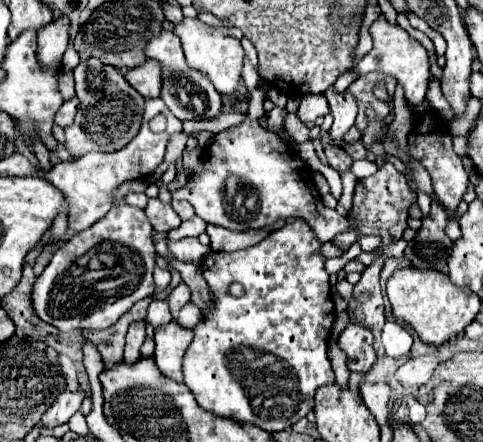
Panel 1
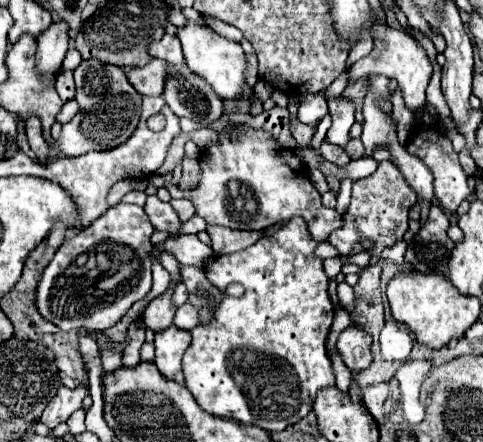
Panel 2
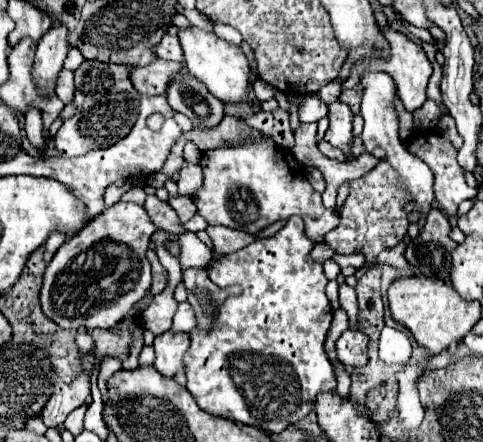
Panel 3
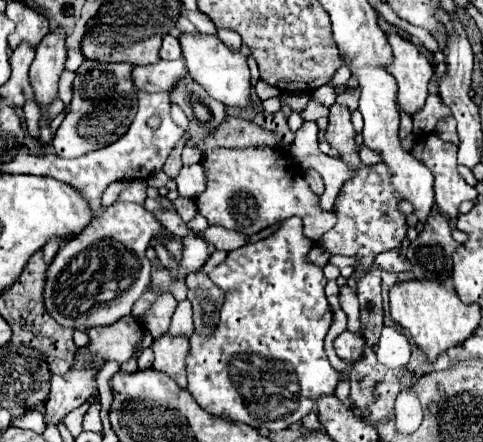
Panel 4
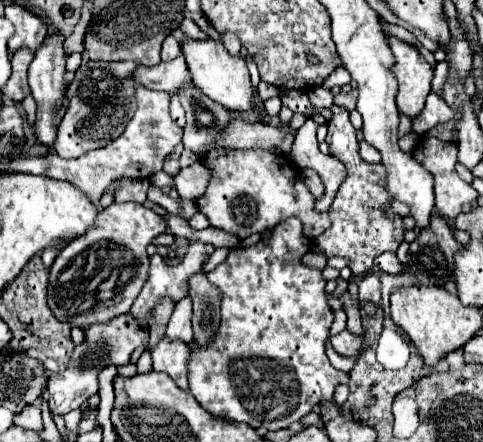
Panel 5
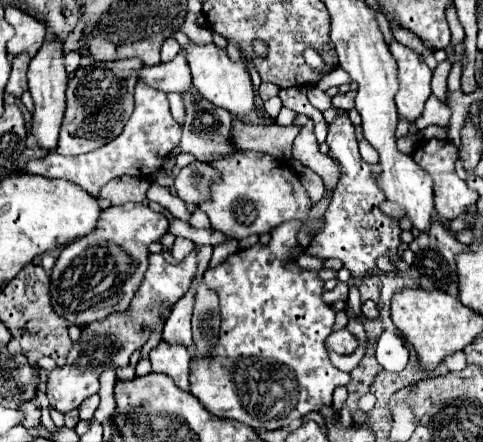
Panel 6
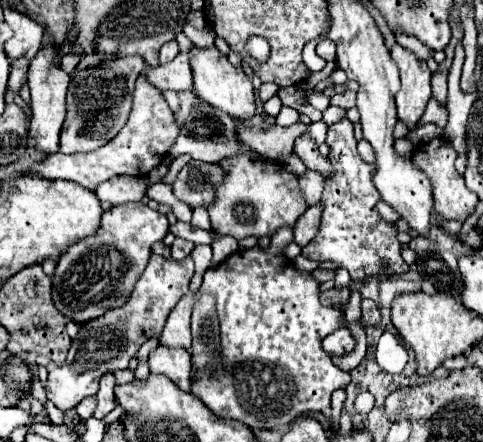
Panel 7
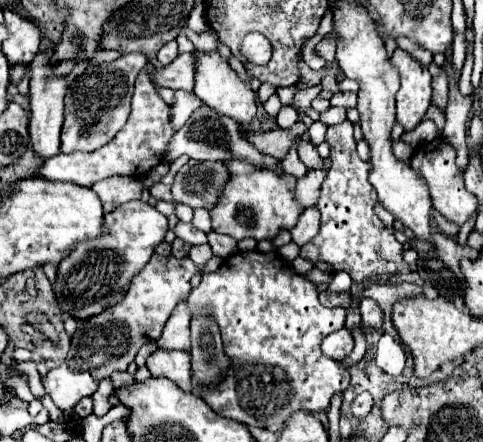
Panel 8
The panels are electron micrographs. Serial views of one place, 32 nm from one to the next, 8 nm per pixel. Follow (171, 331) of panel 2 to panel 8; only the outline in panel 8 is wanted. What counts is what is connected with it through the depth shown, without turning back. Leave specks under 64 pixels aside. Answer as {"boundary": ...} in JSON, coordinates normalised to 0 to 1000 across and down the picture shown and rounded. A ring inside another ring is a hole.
{"boundary":[[[327,787],[306,805],[302,819],[315,851],[352,855],[381,887],[398,887],[398,842],[393,842],[393,801],[381,792],[340,792]]]}

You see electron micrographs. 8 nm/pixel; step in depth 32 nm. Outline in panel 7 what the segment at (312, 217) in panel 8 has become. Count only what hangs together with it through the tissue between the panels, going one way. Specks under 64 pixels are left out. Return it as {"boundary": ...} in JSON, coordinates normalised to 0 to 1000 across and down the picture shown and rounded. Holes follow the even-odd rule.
{"boundary":[[[663,462],[640,468],[613,505],[609,516],[609,545],[623,561],[634,557],[658,527],[669,471]]]}

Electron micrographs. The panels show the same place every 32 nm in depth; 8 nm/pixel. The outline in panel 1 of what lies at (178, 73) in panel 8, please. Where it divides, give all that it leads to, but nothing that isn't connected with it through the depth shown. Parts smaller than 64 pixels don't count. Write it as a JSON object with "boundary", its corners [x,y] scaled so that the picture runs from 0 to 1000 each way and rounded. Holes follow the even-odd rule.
{"boundary":[[[302,136],[294,149],[261,158],[257,176],[298,222],[327,222],[331,217],[331,145],[323,145],[319,136]]]}

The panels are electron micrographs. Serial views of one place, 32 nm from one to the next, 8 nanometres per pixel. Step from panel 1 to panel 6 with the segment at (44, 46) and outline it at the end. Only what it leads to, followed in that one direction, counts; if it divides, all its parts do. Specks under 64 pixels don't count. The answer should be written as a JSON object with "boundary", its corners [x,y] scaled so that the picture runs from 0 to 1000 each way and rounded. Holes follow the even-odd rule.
{"boundary":[[[95,90],[83,109],[83,118],[66,131],[62,154],[58,154],[58,195],[62,213],[70,222],[70,262],[66,262],[66,303],[75,321],[95,335],[99,344],[116,339],[120,326],[120,294],[133,267],[137,249],[137,190],[141,190],[141,167],[133,158],[133,118],[128,118],[128,95],[124,90]]]}

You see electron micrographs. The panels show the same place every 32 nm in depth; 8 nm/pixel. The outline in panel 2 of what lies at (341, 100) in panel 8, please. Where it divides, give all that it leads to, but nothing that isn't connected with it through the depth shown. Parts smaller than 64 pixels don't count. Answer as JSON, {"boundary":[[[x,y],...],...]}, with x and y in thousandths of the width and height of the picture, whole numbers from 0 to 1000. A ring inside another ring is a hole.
{"boundary":[[[762,172],[737,181],[733,190],[725,190],[716,204],[712,204],[712,222],[725,222],[733,226],[737,235],[737,271],[749,281],[749,235],[754,235],[754,222],[758,222],[758,208],[766,208],[766,186],[758,181]]]}

